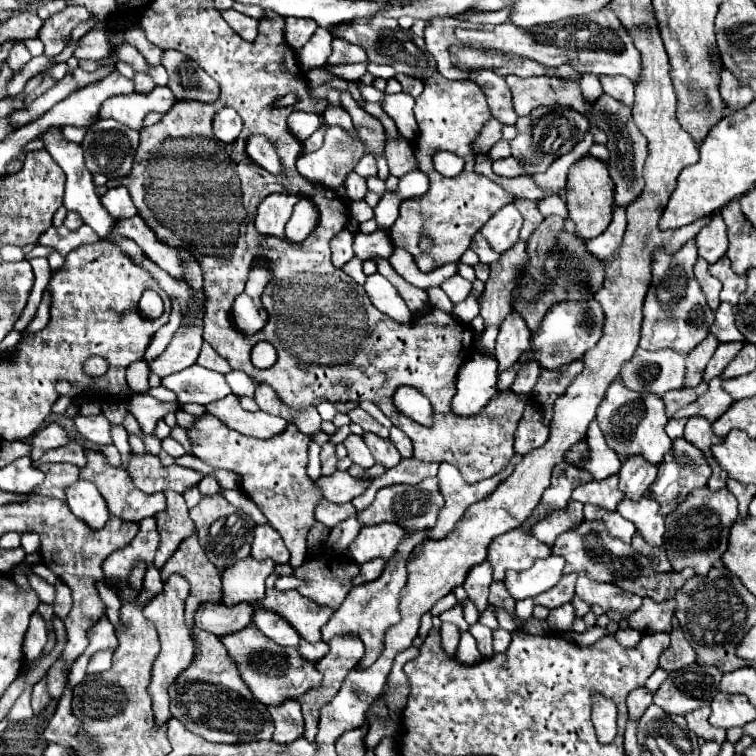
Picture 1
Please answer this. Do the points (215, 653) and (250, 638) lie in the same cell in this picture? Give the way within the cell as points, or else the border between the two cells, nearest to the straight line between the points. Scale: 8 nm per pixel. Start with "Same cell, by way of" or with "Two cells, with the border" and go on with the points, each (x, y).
Two cells, with the border (220, 638), (221, 643), (228, 651), (228, 656), (237, 666), (238, 674), (252, 693), (252, 698), (255, 698), (267, 707)

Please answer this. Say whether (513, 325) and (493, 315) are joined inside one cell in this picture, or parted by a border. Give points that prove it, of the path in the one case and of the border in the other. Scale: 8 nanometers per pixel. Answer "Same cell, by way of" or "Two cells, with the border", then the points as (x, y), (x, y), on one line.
Two cells, with the border (494, 357), (497, 335), (499, 334), (501, 323), (503, 323), (505, 317), (509, 315), (509, 313), (512, 313), (513, 311)

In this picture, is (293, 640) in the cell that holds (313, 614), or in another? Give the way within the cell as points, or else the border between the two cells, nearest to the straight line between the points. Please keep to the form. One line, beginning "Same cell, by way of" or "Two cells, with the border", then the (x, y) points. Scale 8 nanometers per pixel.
Two cells, with the border (267, 610), (276, 612), (277, 615), (281, 616), (281, 619), (288, 621), (302, 640)

